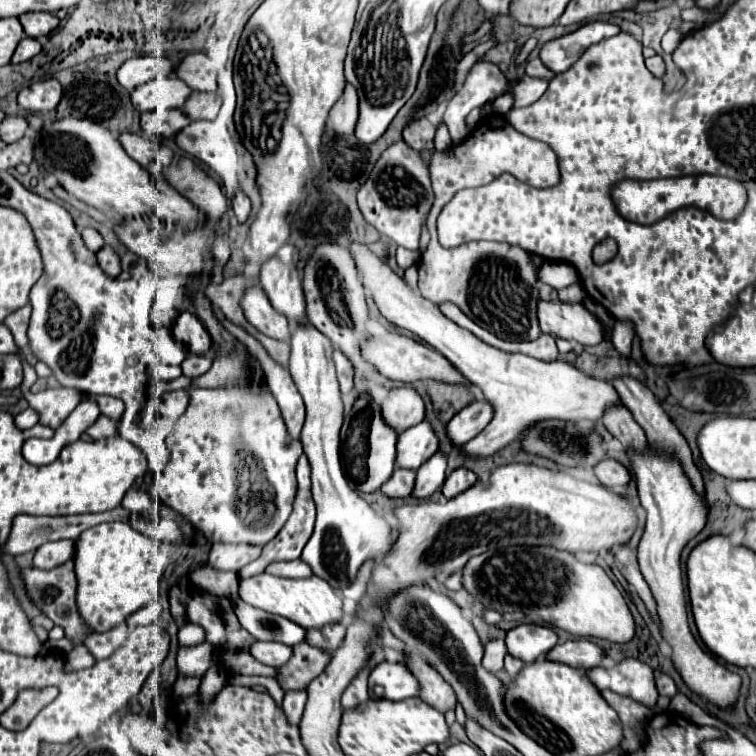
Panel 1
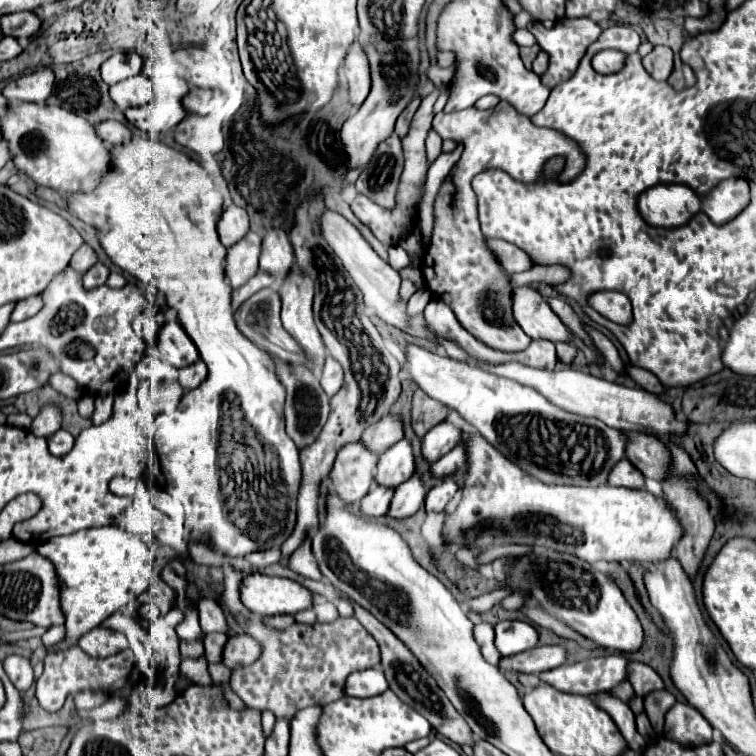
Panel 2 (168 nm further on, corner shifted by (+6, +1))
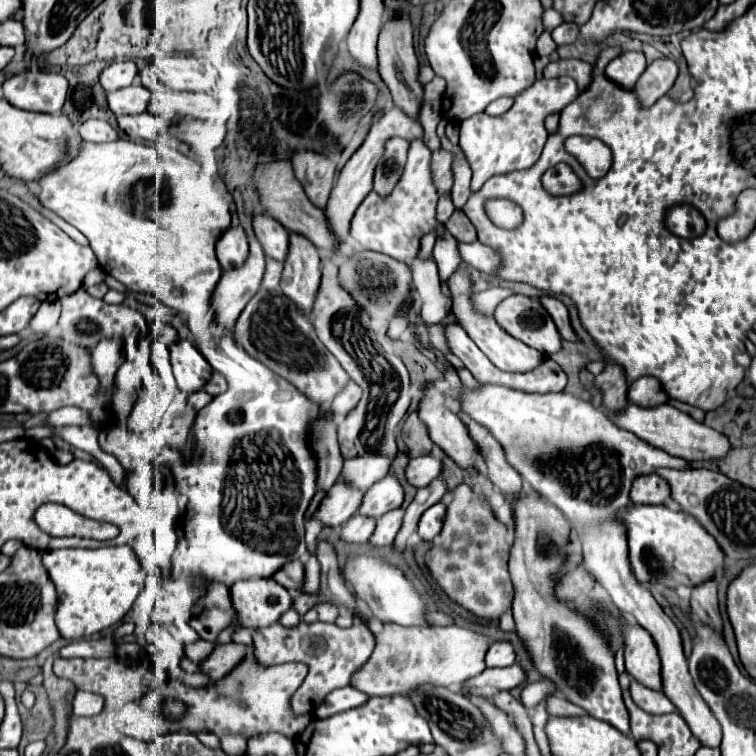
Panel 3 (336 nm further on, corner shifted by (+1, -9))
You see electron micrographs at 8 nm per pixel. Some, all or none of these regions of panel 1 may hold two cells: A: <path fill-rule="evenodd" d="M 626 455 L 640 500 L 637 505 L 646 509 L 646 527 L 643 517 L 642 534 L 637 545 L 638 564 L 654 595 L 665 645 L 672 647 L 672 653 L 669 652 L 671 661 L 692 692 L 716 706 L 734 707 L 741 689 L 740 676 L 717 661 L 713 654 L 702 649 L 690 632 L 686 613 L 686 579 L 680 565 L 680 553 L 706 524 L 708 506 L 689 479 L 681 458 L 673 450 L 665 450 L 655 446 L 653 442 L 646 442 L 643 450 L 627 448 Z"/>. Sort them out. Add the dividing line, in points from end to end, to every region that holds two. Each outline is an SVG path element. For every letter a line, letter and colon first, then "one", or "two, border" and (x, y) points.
A: one

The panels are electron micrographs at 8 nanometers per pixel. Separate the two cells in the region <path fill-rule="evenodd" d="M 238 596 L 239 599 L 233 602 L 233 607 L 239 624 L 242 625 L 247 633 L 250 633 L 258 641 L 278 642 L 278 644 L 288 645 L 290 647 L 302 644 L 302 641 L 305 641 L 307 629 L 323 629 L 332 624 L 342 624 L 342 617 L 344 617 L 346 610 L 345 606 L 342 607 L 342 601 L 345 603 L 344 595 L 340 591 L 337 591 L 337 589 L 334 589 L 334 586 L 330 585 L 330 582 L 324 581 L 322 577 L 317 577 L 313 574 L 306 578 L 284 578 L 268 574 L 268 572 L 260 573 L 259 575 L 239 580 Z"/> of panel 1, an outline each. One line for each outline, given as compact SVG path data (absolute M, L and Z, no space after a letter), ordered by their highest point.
M268 572L260 573L259 575L239 580L238 596L241 601L267 611L267 613L281 615L286 617L286 619L290 619L290 621L297 623L304 630L323 629L332 624L342 624L342 617L344 617L346 610L345 606L342 607L342 601L345 603L344 595L334 589L330 582L324 581L322 577L317 577L313 574L306 578L284 578L268 574Z
M240 599L233 602L233 605L239 624L256 640L278 642L290 647L305 641L306 630L290 619L267 613Z

